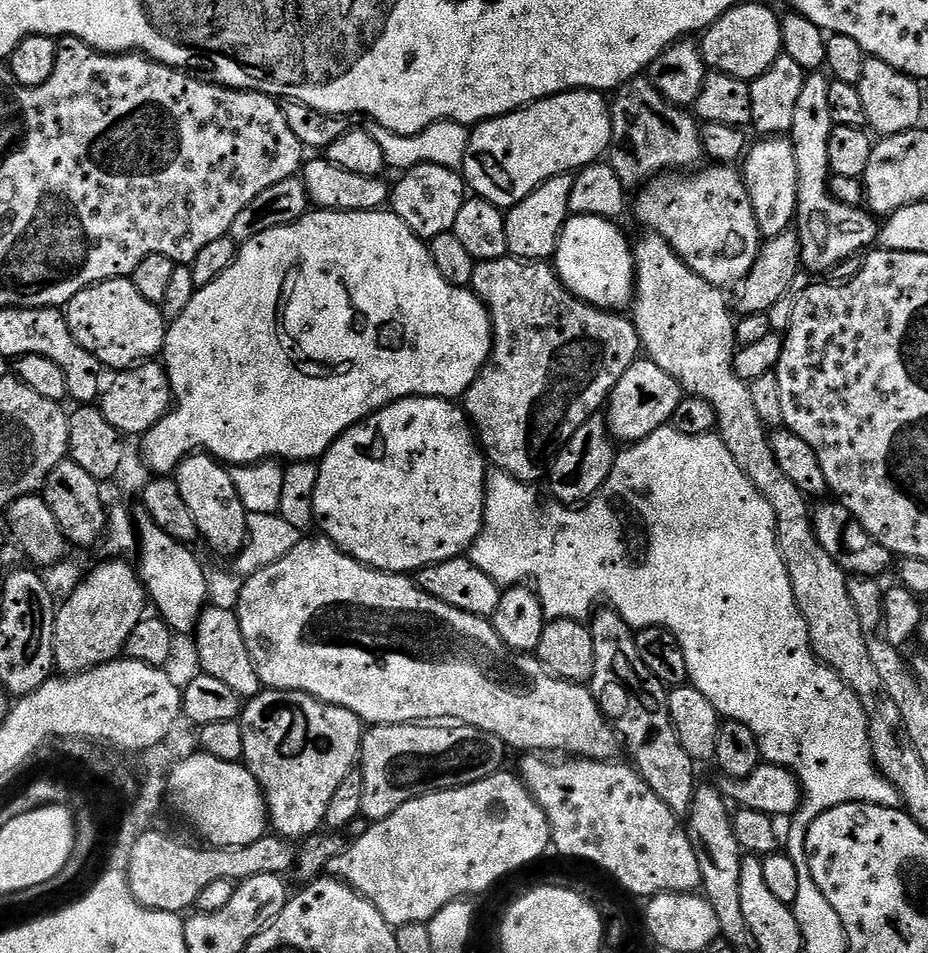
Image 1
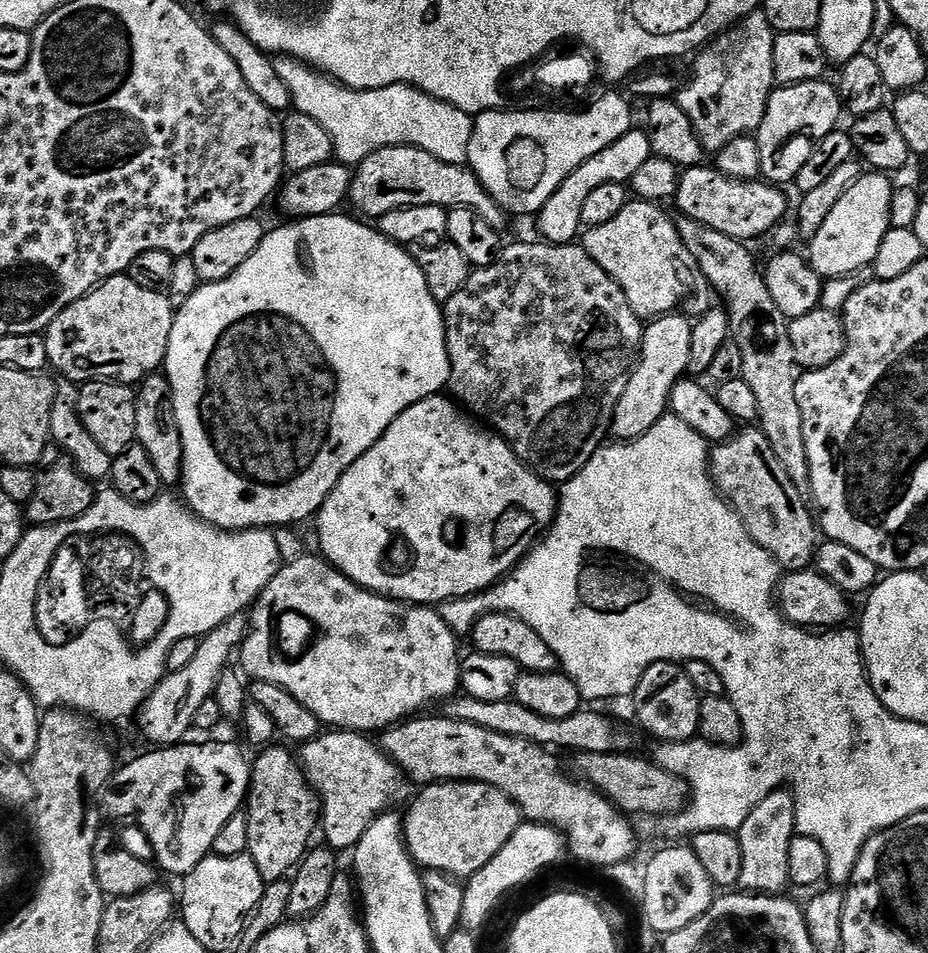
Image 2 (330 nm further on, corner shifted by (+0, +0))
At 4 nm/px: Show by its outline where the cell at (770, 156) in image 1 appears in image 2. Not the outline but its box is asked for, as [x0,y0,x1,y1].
[754,79,842,186]

